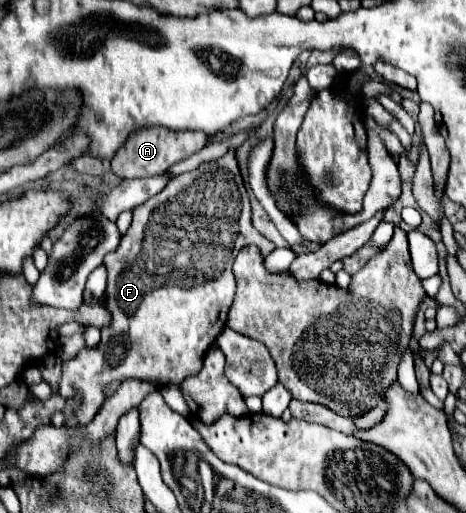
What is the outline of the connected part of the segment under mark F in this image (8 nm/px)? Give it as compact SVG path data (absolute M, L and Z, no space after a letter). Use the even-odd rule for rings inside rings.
M234 149L226 151L218 161L202 163L196 171L170 179L156 197L134 209L134 219L122 237L120 249L104 257L108 267L106 301L112 311L112 325L102 329L102 341L96 349L86 347L74 359L62 363L60 395L78 403L74 415L80 425L88 425L94 419L106 401L104 389L112 381L140 379L158 387L168 387L180 385L186 377L200 373L206 351L226 327L226 315L236 293L232 263L244 245L260 247L264 257L274 249L274 243L252 225L250 199Z

